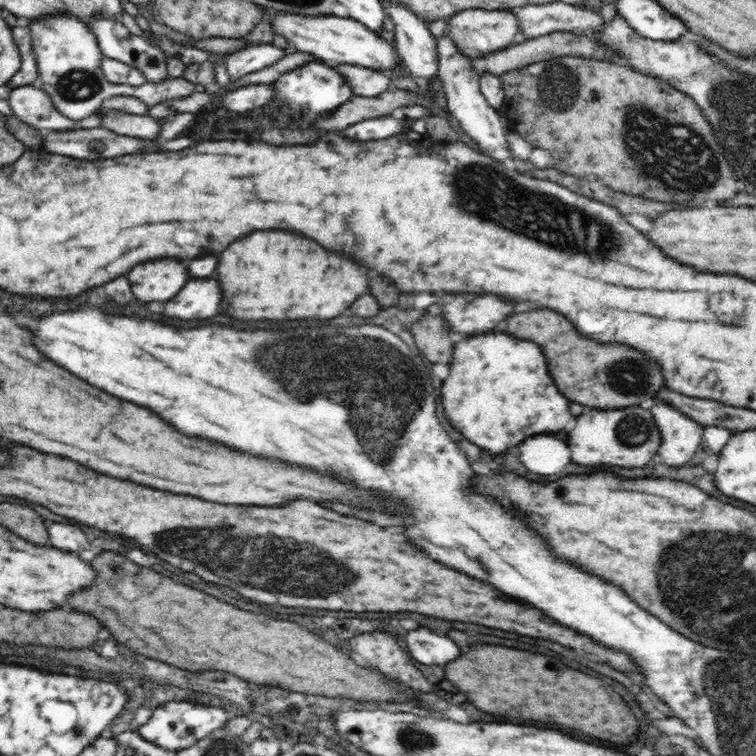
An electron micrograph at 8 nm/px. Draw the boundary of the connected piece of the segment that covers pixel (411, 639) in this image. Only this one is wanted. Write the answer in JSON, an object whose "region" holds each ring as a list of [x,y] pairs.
{"region":[[[428,628],[414,630],[406,636],[410,654],[422,664],[448,664],[460,656],[456,642],[446,636],[438,636]]]}

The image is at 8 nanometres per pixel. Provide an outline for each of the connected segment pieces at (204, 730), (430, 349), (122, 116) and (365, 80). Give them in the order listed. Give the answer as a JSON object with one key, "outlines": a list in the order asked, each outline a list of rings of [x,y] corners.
{"outlines":[[[[172,700],[153,710],[148,723],[138,727],[139,735],[144,737],[144,740],[160,745],[162,748],[168,748],[169,751],[181,751],[190,748],[208,734],[212,735],[218,730],[225,729],[225,725],[231,717],[226,714],[228,714],[227,711],[218,707],[188,702],[188,700],[186,702]]],[[[441,314],[423,315],[409,328],[415,345],[425,358],[433,364],[450,363],[453,358],[454,343],[450,339],[447,322]]],[[[108,110],[99,112],[102,127],[119,135],[142,140],[158,140],[161,136],[161,124],[150,115],[131,115],[122,111]]],[[[334,64],[334,69],[348,81],[354,95],[375,97],[389,91],[392,74],[386,71],[351,64]]]]}

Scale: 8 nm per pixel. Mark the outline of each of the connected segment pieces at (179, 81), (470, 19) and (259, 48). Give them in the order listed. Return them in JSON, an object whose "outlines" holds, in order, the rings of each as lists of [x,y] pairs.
{"outlines":[[[[51,15],[36,21],[28,23],[31,28],[31,39],[33,42],[32,50],[36,59],[40,88],[43,92],[48,94],[52,99],[54,106],[68,118],[72,120],[84,120],[84,118],[97,113],[102,103],[108,98],[119,96],[134,96],[145,102],[148,107],[155,104],[162,103],[166,99],[179,99],[188,95],[196,94],[195,86],[183,76],[174,79],[164,80],[156,84],[144,83],[142,86],[132,87],[128,83],[114,84],[110,82],[102,72],[101,60],[102,56],[97,38],[91,30],[89,24],[82,23],[82,21],[70,17],[68,15]]],[[[464,9],[457,12],[443,24],[443,32],[453,40],[461,54],[469,58],[483,57],[485,54],[505,49],[514,44],[518,19],[510,10],[501,9]]],[[[272,43],[245,46],[226,58],[229,78],[234,82],[251,72],[272,66],[277,60],[290,53],[290,50],[294,51],[291,47],[280,49]]]]}

